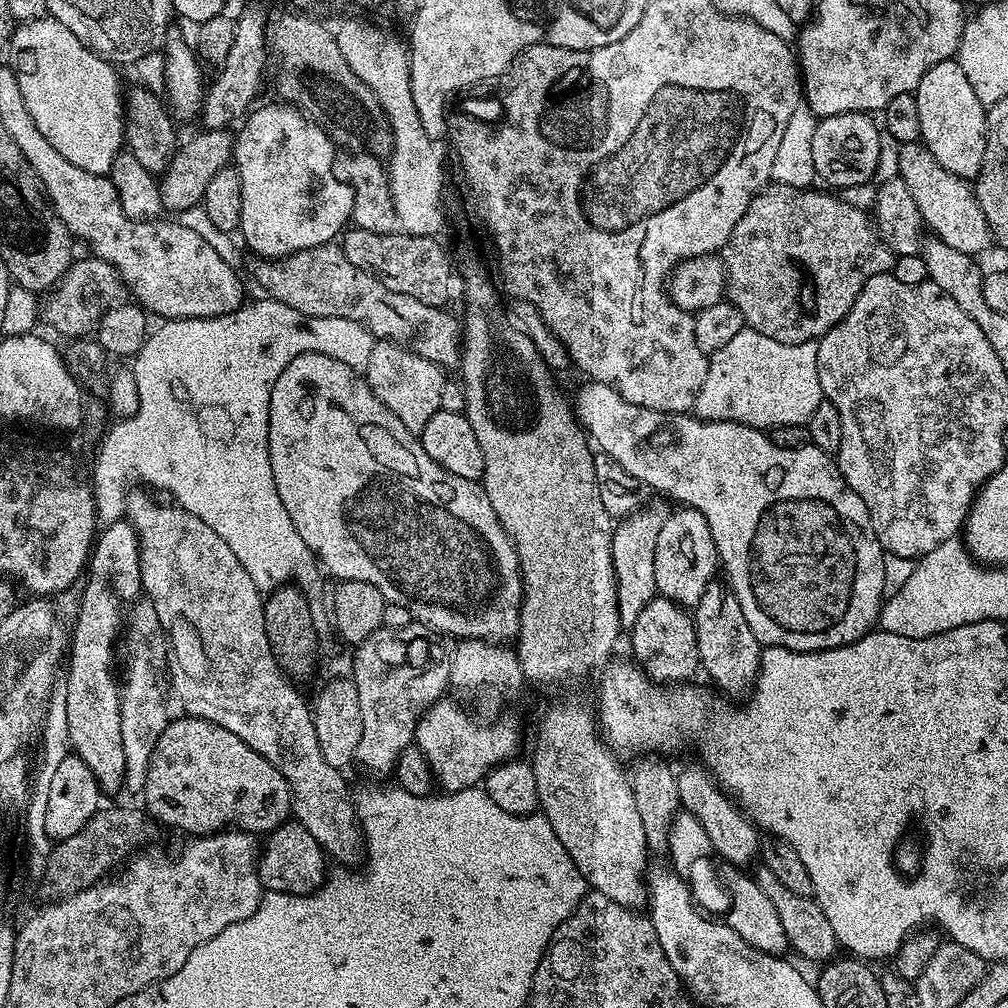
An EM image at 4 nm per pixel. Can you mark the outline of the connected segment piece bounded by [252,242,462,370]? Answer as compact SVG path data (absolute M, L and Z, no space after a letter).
M339 243L298 250L279 260L260 258L255 262L252 272L264 291L261 293L290 306L290 310L298 310L301 317L350 318L350 322L361 324L373 338L410 345L413 352L440 368L451 370L460 363L462 324L457 317L455 320L443 307L423 304L418 298L410 298L410 294L398 294L398 290L382 286L378 278L352 265Z

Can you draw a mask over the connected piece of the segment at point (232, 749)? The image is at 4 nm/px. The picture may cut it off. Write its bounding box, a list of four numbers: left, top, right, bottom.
[142,714,292,836]

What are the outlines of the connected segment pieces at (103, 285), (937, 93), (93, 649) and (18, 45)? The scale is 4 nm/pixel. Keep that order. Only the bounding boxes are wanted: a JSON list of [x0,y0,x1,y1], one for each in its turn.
[[42,254,126,338],[914,59,988,182],[66,518,142,793],[6,14,126,176]]

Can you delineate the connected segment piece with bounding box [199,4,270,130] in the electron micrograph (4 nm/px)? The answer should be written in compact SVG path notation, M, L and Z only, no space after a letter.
M252 4L241 10L240 16L235 17L235 22L234 43L230 46L230 54L226 54L226 62L219 65L217 72L220 73L213 80L211 77L204 93L204 105L200 107L199 119L204 120L203 127L208 130L227 129L231 120L239 121L253 107L252 99L264 78L264 66L267 66L270 58L263 10Z

